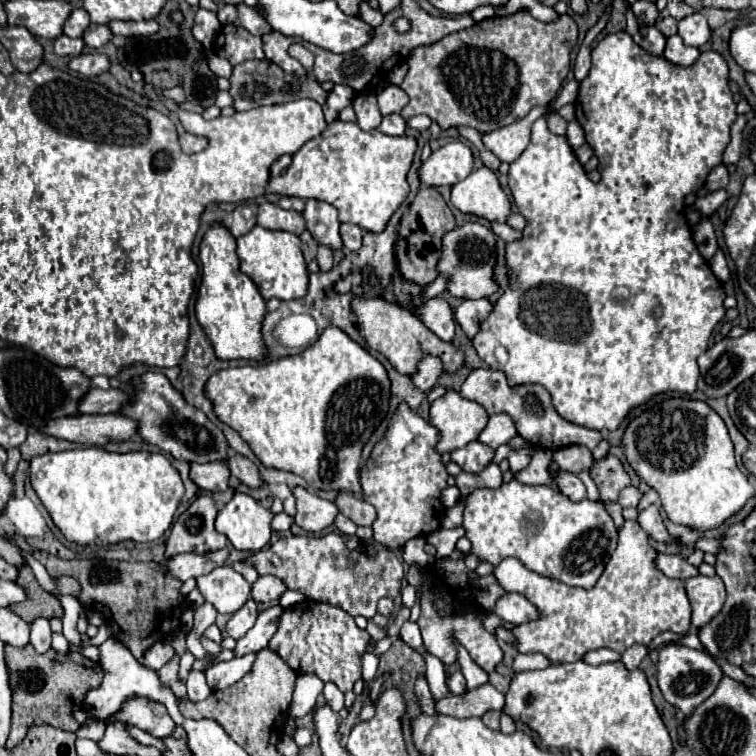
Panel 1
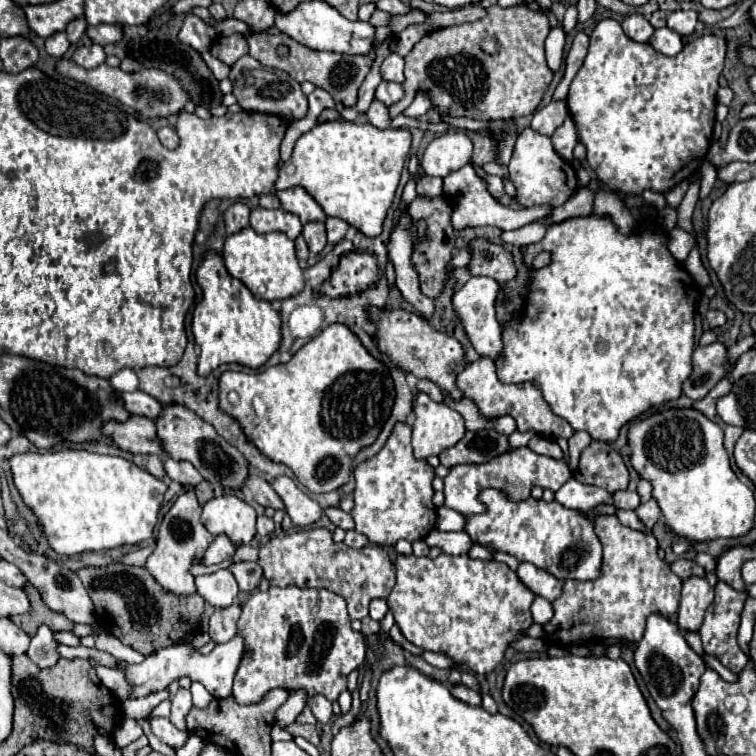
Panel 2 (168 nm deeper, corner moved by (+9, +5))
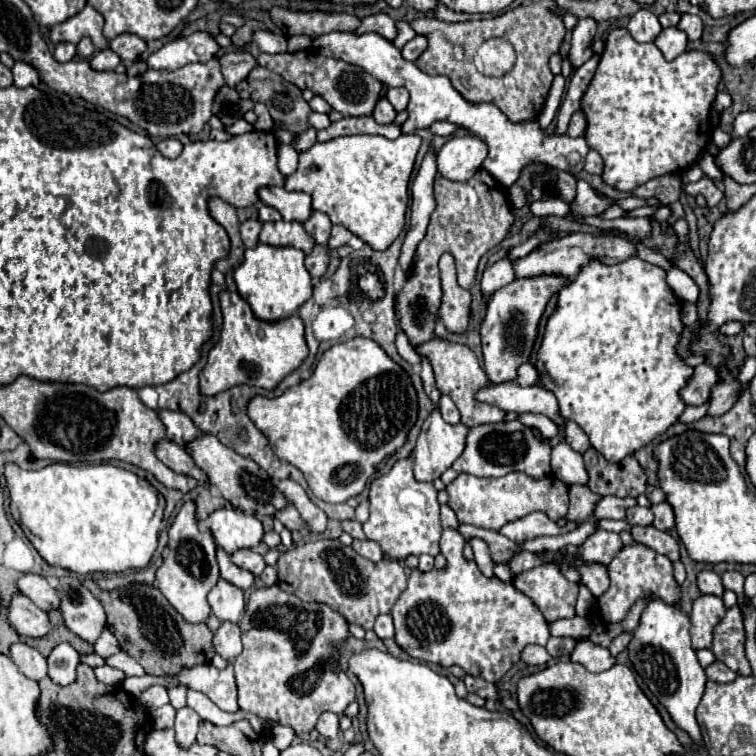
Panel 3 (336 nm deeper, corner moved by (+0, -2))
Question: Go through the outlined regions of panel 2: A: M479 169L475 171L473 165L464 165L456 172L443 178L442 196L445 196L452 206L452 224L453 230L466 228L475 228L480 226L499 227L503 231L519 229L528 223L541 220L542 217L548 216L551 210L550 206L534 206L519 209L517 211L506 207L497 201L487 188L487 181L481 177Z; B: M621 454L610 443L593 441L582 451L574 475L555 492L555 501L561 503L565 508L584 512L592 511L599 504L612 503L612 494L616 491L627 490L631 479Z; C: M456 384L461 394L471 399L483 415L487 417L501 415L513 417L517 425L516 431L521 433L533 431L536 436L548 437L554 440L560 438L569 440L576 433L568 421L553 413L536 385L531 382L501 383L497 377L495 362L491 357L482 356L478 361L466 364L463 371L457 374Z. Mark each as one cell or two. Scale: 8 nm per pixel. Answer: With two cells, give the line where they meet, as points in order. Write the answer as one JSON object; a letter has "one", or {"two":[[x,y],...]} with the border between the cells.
{"A":"one","B":{"two":[[572,475],[580,482],[595,484],[612,493]]},"C":"one"}

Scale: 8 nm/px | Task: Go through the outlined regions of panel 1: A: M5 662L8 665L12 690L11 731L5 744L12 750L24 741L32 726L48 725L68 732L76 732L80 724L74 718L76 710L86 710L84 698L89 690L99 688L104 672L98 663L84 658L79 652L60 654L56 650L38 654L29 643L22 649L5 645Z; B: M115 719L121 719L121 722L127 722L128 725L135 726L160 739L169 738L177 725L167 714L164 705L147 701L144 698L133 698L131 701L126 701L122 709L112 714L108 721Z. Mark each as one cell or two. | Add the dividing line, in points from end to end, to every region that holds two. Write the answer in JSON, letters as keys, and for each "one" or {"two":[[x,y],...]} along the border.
{"A":"one","B":"one"}

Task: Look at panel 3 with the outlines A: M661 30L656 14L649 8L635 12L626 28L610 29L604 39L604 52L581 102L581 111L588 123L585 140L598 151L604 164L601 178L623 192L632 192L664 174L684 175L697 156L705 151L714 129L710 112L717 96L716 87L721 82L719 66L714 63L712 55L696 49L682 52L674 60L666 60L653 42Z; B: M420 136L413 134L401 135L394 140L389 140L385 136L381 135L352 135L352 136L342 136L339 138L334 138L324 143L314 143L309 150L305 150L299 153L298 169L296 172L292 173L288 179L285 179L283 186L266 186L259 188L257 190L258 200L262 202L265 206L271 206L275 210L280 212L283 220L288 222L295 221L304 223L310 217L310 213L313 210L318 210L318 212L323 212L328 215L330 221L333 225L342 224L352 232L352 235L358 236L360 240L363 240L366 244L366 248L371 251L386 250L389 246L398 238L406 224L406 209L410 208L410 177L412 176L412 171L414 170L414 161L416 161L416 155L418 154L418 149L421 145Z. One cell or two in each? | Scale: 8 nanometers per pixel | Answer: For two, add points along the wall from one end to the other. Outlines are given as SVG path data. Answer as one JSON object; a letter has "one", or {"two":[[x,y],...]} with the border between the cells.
{"A":{"two":[[626,27],[629,34],[637,41],[652,41]]},"B":{"two":[[282,187],[288,190],[304,191],[310,197],[310,204],[313,209]]}}

